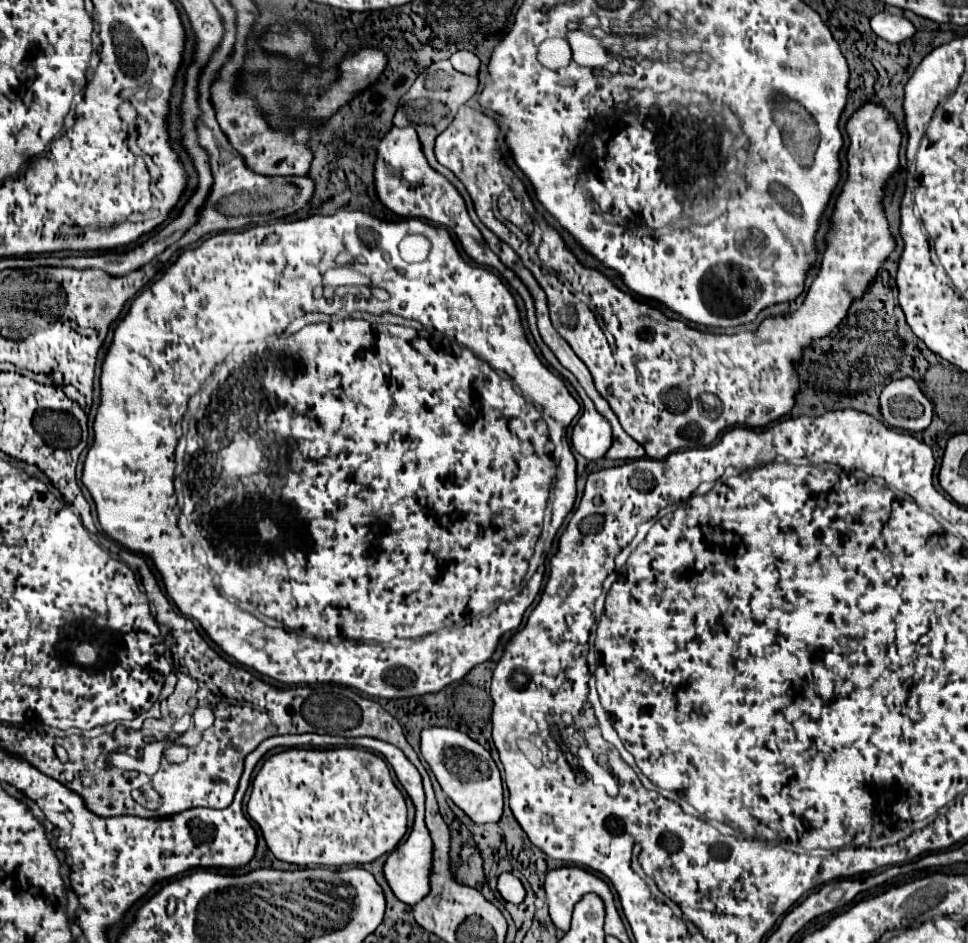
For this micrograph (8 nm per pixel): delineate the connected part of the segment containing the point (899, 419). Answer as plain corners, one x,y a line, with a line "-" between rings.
911,377
891,381
881,397
883,421
895,429
905,429
909,433
925,431
933,419
933,403
919,389
917,381

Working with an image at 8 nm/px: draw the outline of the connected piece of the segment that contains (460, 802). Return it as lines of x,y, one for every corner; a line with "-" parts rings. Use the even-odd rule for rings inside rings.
431,727
421,733
421,753
435,773
445,795
463,809
475,823
495,823
503,813
503,787
501,773
491,753
473,741
467,733
447,729
447,727

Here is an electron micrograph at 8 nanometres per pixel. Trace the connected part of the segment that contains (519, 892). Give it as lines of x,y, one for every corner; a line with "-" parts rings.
501,873
501,875
499,875
497,889
499,889
499,893
501,893
501,897
503,897
505,901
515,903
515,905
523,903
523,899
525,899
525,895
527,895
523,883
521,883
515,875
511,875
511,873

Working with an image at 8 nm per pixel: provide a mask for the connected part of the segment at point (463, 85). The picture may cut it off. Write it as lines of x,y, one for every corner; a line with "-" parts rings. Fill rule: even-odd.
437,61
423,75
417,77
413,87
399,101
393,123
397,127
409,127
409,125
415,127
419,137
421,137
425,157
429,157
429,163
433,163
433,161
437,161
435,151
433,151
437,135
441,135
447,129
447,125
451,125
451,121
457,115
457,109
463,107
477,93
477,89
479,89
479,79
477,77
459,73
457,69
453,69
453,65
449,61

